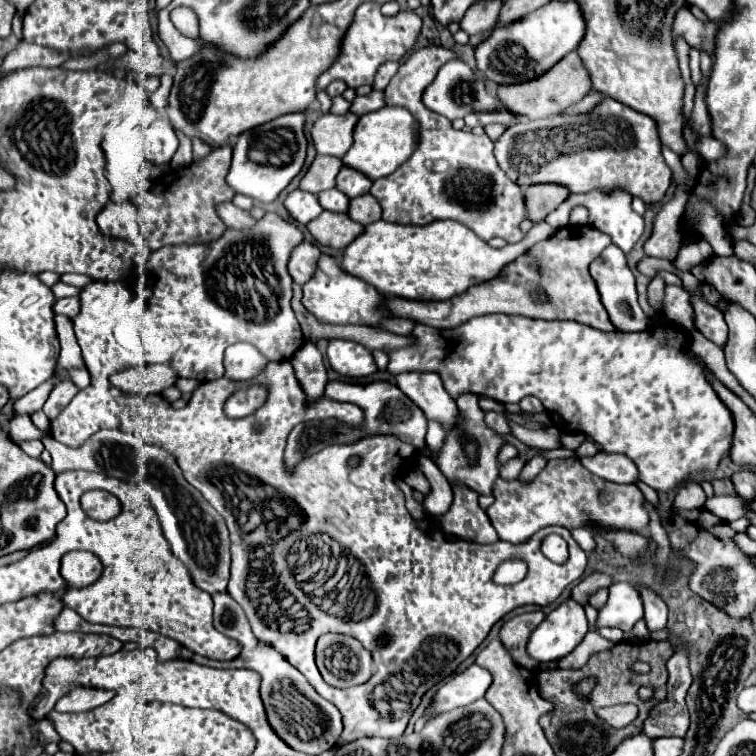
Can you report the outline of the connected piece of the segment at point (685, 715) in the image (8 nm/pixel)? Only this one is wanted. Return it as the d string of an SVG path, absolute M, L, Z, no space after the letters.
M671 686L669 694L663 702L655 704L643 722L643 734L647 738L659 736L685 736L689 728L689 712L685 704L687 686Z

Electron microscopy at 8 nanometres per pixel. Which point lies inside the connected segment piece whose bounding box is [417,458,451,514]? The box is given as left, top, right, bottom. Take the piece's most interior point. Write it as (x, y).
(437, 501)

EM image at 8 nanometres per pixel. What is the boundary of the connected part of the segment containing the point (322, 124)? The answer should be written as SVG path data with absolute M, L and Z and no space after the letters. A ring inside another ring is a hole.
M351 112L343 116L333 116L333 114L323 114L311 128L311 138L315 144L317 154L327 154L341 158L349 146L353 144L353 126L357 124L357 116Z

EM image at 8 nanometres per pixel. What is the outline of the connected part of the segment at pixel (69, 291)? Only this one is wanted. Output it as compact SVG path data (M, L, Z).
M59 282L59 284L51 286L51 292L53 292L57 298L65 298L65 296L77 296L77 294L79 294L79 288L75 288L75 286L69 286L69 284L63 284L63 282Z

